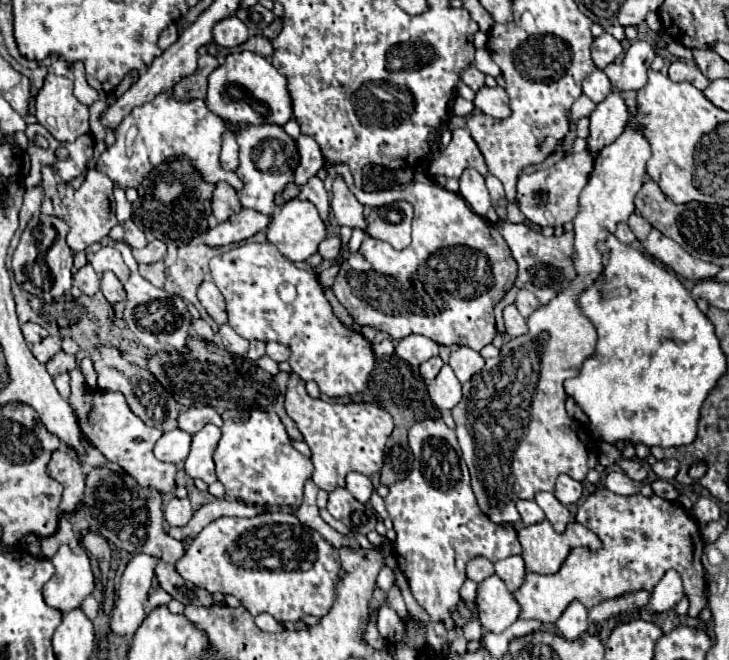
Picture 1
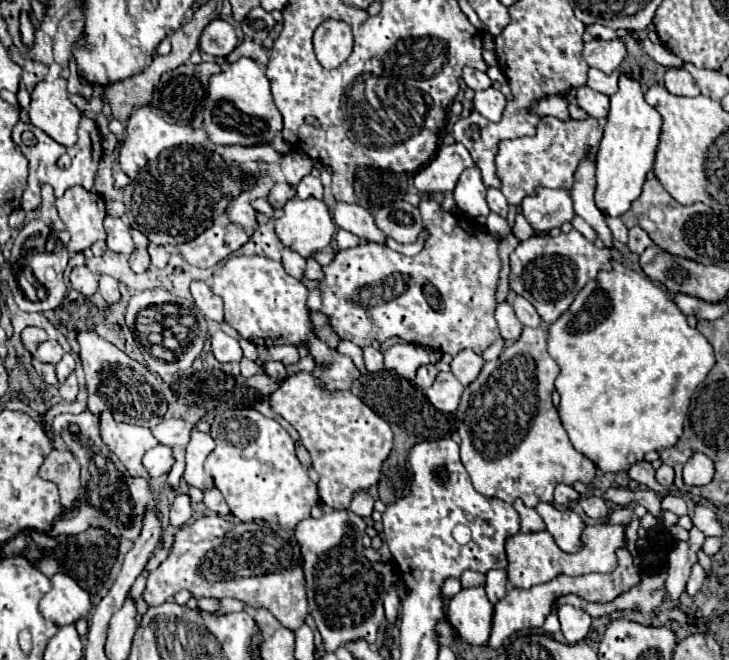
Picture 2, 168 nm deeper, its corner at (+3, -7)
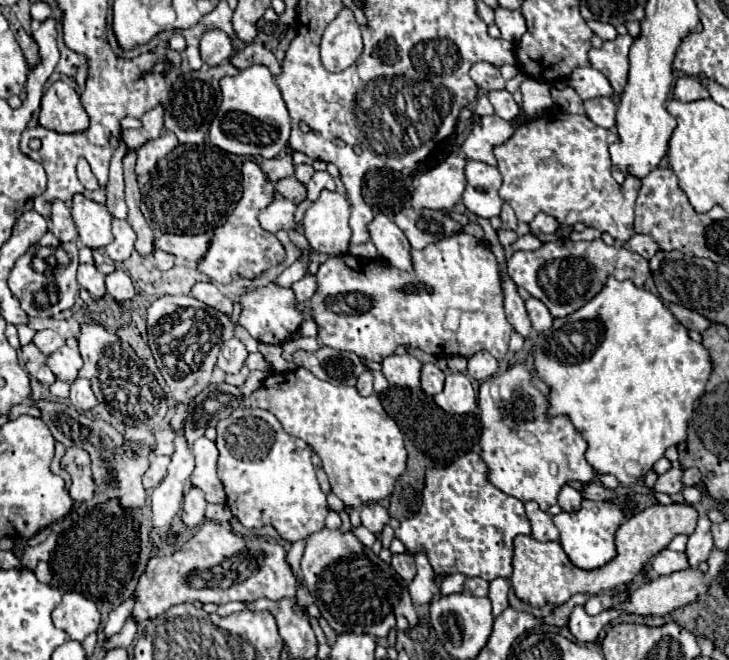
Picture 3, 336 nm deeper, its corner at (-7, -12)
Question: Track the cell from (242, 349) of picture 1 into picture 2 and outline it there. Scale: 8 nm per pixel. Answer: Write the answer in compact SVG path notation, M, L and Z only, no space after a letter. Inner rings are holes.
M217 329L213 335L211 335L211 349L213 349L213 355L217 361L221 363L233 363L233 361L241 361L243 357L243 351L239 347L239 341L229 337L227 333L223 333L221 329Z

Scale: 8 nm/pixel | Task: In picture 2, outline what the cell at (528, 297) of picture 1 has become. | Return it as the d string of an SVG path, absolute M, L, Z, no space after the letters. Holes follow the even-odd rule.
M519 295L519 297L513 301L513 309L515 309L517 319L519 319L523 325L527 325L527 327L537 327L537 325L541 325L539 313L535 311L535 307L533 307L525 297Z

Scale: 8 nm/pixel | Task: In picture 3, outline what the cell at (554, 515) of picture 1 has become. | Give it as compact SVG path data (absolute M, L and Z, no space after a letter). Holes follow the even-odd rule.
M583 500L579 512L573 512L573 514L571 512L561 512L561 514L553 516L553 522L561 532L559 542L565 550L565 554L569 556L569 560L581 570L595 570L595 568L601 568L607 562L611 562L617 556L615 532L627 518L631 518L633 508L635 508L633 502L617 504L613 500L605 500L605 502Z

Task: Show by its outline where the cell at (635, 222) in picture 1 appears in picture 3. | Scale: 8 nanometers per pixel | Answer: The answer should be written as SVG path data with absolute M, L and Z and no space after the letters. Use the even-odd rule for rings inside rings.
M635 234L631 236L627 242L625 242L625 248L627 250L633 250L637 254L641 254L643 258L653 258L655 252L659 250L659 246L655 244L655 240L651 236L643 236L643 234Z

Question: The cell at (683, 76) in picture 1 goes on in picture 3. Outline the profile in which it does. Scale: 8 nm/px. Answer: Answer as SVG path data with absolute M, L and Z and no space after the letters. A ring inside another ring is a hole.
M681 76L675 82L673 98L681 100L681 102L693 102L693 100L709 98L709 92L707 92L707 88L695 76Z

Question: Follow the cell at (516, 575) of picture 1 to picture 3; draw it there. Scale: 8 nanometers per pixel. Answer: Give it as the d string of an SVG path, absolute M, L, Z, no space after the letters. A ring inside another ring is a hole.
M495 578L489 584L487 598L493 604L493 616L499 616L509 606L507 604L507 592L509 592L509 580L505 580L505 578Z

